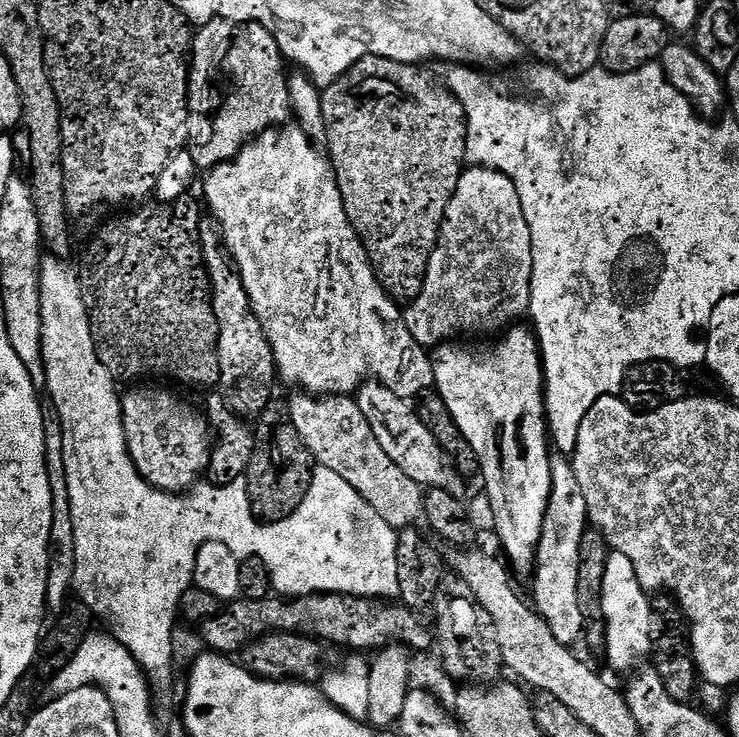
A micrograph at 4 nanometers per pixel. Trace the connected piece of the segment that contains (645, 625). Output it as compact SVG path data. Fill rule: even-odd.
M609 551L604 579L604 625L608 627L606 657L618 671L624 672L632 667L635 669L636 660L653 651L652 620L654 604L649 593L638 582L638 574L634 574L634 562L630 562L626 554Z

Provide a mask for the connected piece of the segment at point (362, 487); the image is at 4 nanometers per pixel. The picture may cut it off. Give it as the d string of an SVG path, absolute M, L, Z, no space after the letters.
M296 394L286 411L290 423L298 434L302 434L302 442L306 442L308 455L319 467L334 470L354 490L358 490L361 498L390 526L397 530L408 528L411 524L424 520L425 489L408 477L396 463L382 450L378 438L374 438L374 430L370 430L370 422L357 406L351 395L346 396L313 396Z

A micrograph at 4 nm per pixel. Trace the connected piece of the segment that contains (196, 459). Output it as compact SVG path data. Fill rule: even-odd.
M140 386L137 392L125 391L122 396L122 422L126 430L126 442L128 443L128 453L134 462L134 466L138 470L138 474L147 484L153 484L156 488L161 488L164 492L171 492L173 494L183 493L185 490L191 489L207 473L208 463L212 457L212 446L214 443L214 432L208 423L208 417L203 411L200 412L192 404L187 404L184 400L179 400L172 392L163 392L160 388L144 388L148 386Z

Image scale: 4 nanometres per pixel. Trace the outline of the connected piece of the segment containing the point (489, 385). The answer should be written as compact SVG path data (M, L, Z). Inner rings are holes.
M513 326L499 337L497 344L480 344L484 342L472 342L476 344L464 344L468 342L445 342L431 353L432 365L434 366L434 385L435 391L439 392L441 398L446 402L446 406L450 410L450 414L454 418L454 422L458 422L458 430L462 430L462 434L466 438L466 442L470 442L470 446L474 450L474 454L480 463L479 475L484 476L483 495L490 498L490 506L492 507L491 527L496 527L496 536L500 539L500 544L504 547L507 563L510 565L513 573L521 572L525 578L533 575L536 566L536 547L540 541L542 534L542 522L546 518L546 506L550 498L550 490L552 489L552 456L548 452L548 444L550 448L550 424L544 421L544 412L546 413L546 397L544 395L544 366L540 358L540 345L536 343L535 335L527 327Z

